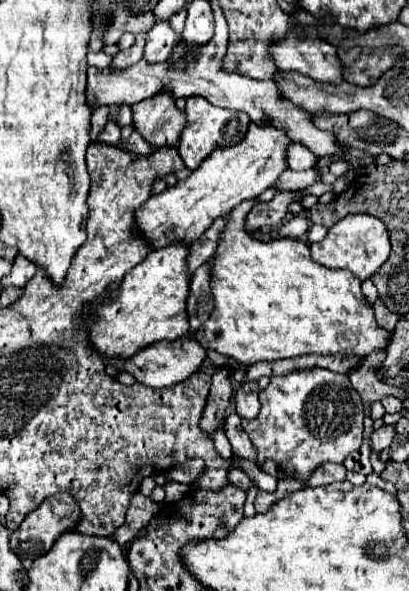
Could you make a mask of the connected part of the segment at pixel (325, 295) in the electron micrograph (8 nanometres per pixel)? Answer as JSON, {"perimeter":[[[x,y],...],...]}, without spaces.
{"perimeter":[[[251,198],[251,200],[245,200],[243,204],[235,206],[229,214],[229,224],[221,236],[221,242],[219,242],[219,248],[215,252],[217,260],[215,260],[215,266],[213,266],[213,298],[215,298],[215,310],[211,312],[209,320],[205,322],[205,340],[203,340],[203,328],[197,330],[195,338],[201,346],[205,348],[211,348],[211,350],[217,350],[219,354],[223,356],[229,356],[233,360],[237,360],[239,364],[243,366],[249,366],[249,364],[255,364],[255,362],[273,362],[273,360],[283,360],[283,358],[295,358],[295,356],[303,356],[303,354],[343,354],[343,356],[359,356],[359,358],[365,358],[369,356],[371,352],[375,350],[387,350],[387,346],[391,344],[391,338],[393,334],[391,332],[385,332],[385,328],[381,328],[375,320],[375,314],[373,314],[373,306],[367,302],[367,298],[363,296],[361,292],[361,280],[357,276],[353,276],[349,270],[331,270],[331,268],[323,268],[321,264],[317,264],[311,254],[309,254],[309,246],[303,242],[303,240],[293,240],[293,238],[275,238],[271,242],[261,242],[261,240],[255,240],[251,234],[247,234],[243,230],[243,222],[245,222],[245,216],[247,212],[253,208],[257,200]]]}

